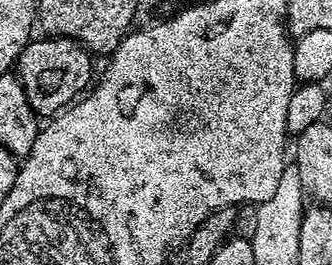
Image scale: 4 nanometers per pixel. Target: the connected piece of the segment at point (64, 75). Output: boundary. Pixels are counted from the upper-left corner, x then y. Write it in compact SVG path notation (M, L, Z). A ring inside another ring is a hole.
M60 35L42 38L32 38L21 49L17 60L17 74L35 114L40 117L54 117L67 110L92 86L93 56L75 39L66 39Z

